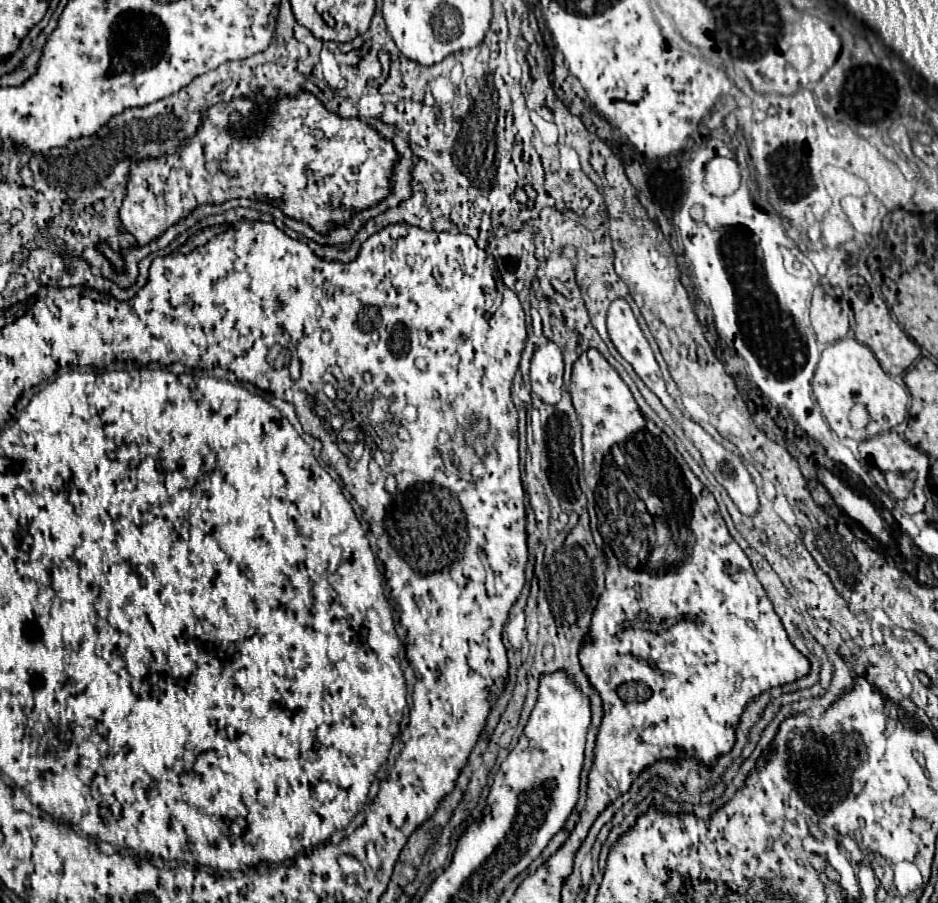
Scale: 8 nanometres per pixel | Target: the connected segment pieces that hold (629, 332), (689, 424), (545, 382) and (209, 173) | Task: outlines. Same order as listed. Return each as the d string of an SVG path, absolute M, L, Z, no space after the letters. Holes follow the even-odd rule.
M616 299L608 309L608 335L618 353L634 367L644 383L654 375L660 377L660 367L654 353L624 299Z
M658 395L660 397L660 401L662 401L662 405L674 415L674 419L682 425L682 429L684 429L684 435L694 443L694 447L702 453L702 459L704 459L704 465L708 467L708 471L716 477L716 481L728 491L728 495L730 495L730 499L734 501L734 505L740 509L740 513L744 513L744 515L754 515L756 513L756 509L758 509L758 495L756 495L756 485L754 485L754 481L752 481L752 477L750 477L750 473L748 473L748 469L744 467L744 463L742 463L742 459L740 457L736 457L732 451L726 451L720 443L716 443L698 423L694 423L694 421L690 421L690 419L686 419L680 411L678 411L678 407L674 405L674 401L668 397L668 395Z
M546 343L540 347L530 365L530 383L532 391L548 405L556 405L562 395L562 351L556 343Z
M300 91L300 95L296 95L296 99L276 99L276 103L268 103L266 107L268 109L264 113L256 113L254 111L256 103L252 103L252 99L232 99L228 103L212 105L212 107L208 107L208 111L204 111L204 123L200 123L200 131L196 131L196 135L192 135L192 139L188 139L188 143L184 143L184 147L180 147L180 151L176 151L176 155L162 155L162 157L156 157L156 159L140 159L140 163L132 163L132 171L128 175L126 197L124 197L122 207L118 211L118 217L122 221L122 231L128 231L130 235L134 235L136 241L138 241L138 247L142 247L142 245L148 245L150 241L158 239L160 235L164 235L172 225L176 225L182 219L186 219L198 205L206 205L206 203L222 205L222 203L226 203L230 199L242 199L242 197L248 197L248 199L256 201L260 197L260 201L274 201L274 199L278 201L278 199L282 199L282 213L286 217L292 217L294 221L302 221L302 223L310 225L316 233L330 235L330 231L334 227L346 225L354 217L354 213L374 207L374 205L378 205L382 199L386 199L390 195L390 189L392 189L390 177L392 177L392 169L400 161L400 153L396 151L392 141L384 139L374 127L370 127L368 123L364 123L360 119L344 119L338 113L328 111L322 105L322 101L316 99L308 91ZM234 111L238 111L240 117L242 117L242 121L238 125L230 123L230 115ZM260 119L262 119L262 129L256 127L256 123Z

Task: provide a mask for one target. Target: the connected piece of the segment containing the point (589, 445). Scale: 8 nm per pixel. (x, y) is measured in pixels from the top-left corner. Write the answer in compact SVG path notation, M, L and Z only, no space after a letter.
M588 349L574 363L570 395L582 423L584 471L600 471L600 467L604 467L604 459L608 459L608 451L612 451L612 447L624 447L624 443L628 443L632 435L640 435L640 431L648 431L648 435L662 439L662 431L650 419L644 419L626 383L596 349Z

